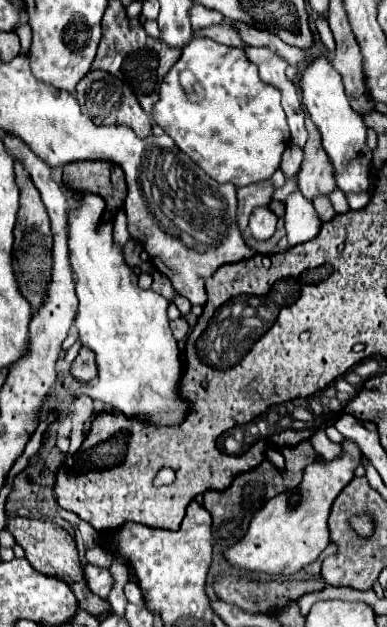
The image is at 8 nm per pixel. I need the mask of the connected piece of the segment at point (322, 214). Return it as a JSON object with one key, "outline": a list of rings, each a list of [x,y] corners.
{"outline":[[[317,196],[313,200],[313,206],[315,206],[315,212],[317,212],[321,222],[327,222],[327,220],[331,220],[335,216],[335,210],[333,210],[333,206],[331,206],[327,196]]]}

